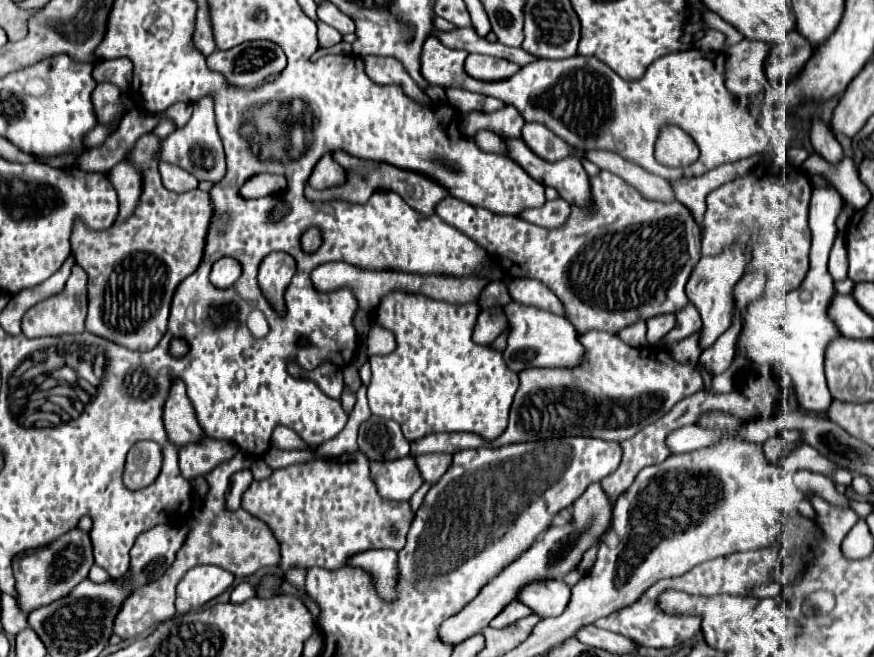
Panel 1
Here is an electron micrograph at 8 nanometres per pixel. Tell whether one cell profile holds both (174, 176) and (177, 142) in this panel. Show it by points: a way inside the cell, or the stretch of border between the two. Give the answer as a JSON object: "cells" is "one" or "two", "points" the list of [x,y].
{"cells":"two","points":[[162,159],[165,162],[183,167],[194,175],[199,182]]}

